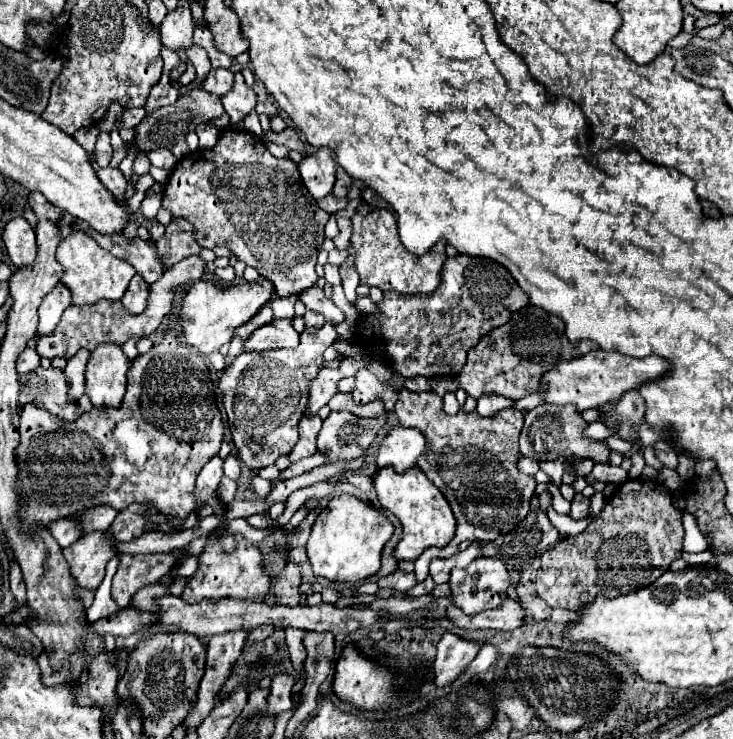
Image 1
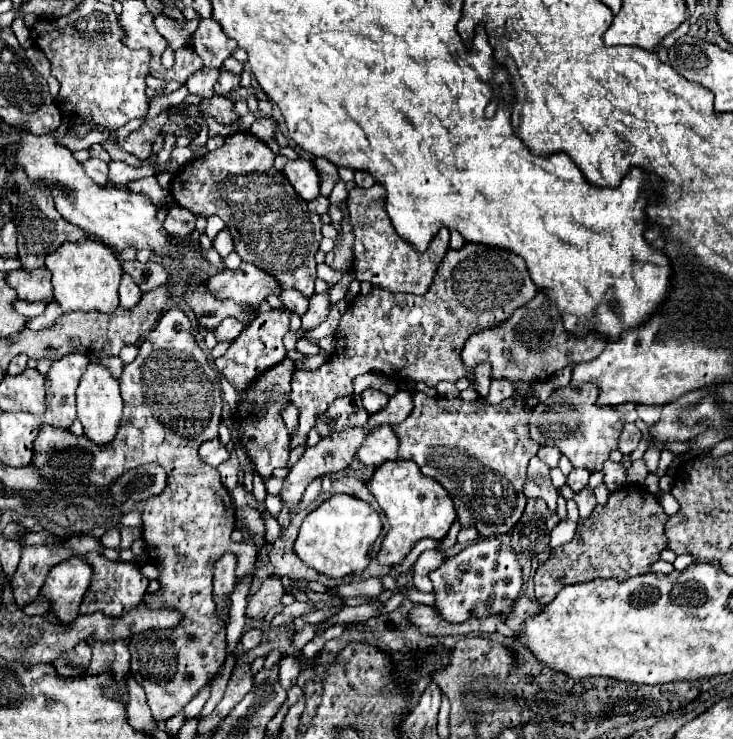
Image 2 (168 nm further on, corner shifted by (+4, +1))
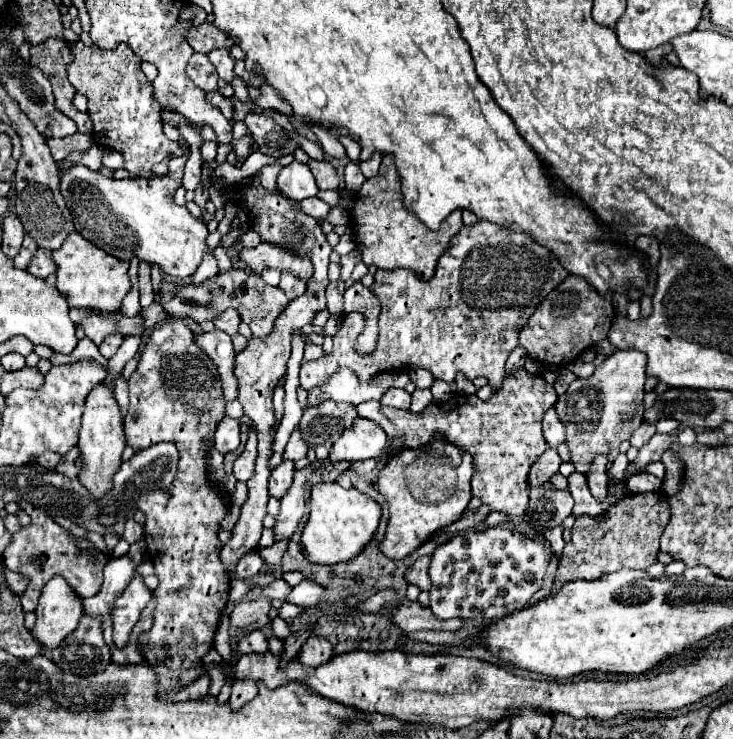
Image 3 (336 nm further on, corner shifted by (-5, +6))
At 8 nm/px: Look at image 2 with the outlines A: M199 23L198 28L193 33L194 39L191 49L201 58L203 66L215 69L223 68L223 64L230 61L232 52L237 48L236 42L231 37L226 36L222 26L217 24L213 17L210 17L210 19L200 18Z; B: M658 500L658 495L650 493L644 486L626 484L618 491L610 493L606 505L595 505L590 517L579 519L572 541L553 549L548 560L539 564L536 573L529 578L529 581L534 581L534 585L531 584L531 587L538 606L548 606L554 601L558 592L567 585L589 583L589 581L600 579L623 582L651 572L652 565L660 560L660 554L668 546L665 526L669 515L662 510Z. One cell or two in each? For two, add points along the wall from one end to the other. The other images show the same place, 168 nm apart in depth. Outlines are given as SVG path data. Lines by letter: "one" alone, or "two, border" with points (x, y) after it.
A: one
B: one

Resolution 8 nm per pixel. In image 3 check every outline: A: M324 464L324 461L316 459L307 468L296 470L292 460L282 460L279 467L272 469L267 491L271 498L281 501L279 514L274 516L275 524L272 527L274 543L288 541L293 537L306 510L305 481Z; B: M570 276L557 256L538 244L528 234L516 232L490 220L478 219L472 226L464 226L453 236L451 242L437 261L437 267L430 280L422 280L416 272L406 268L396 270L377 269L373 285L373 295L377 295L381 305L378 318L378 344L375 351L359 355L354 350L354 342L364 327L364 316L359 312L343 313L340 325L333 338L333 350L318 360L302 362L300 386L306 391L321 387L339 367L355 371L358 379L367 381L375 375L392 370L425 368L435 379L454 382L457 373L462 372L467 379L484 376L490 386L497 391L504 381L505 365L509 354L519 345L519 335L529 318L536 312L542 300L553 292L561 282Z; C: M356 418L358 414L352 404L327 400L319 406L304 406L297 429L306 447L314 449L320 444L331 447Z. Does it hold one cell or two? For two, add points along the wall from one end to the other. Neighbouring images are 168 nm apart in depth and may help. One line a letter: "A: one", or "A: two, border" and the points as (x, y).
A: two, border (296, 470), (291, 485), (279, 498)
B: one
C: one

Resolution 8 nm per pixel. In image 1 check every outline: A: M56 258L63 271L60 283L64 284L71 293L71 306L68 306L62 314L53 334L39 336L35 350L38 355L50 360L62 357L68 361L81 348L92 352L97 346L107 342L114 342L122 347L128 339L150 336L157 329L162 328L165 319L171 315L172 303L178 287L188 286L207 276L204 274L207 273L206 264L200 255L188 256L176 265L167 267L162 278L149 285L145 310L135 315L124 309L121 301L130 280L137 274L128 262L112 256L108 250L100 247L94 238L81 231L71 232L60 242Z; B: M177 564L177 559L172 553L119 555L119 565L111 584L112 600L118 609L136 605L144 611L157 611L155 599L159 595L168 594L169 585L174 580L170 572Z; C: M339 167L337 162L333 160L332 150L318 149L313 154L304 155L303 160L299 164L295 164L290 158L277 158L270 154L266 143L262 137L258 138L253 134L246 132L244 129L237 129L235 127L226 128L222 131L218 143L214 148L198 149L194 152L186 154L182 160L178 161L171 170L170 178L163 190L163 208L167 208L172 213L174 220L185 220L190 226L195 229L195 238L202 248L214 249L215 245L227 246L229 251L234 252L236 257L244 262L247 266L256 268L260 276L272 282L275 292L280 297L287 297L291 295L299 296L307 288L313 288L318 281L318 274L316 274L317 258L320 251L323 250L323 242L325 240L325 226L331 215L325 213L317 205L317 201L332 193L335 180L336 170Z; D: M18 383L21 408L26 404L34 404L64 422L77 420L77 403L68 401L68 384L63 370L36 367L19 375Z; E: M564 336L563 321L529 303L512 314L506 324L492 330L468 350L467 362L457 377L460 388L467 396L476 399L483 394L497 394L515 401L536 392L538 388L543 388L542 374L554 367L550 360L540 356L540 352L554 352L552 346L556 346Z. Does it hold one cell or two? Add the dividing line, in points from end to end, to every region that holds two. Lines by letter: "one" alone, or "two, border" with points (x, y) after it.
A: two, border (120, 301), (103, 298), (96, 303), (71, 305)
B: two, border (169, 574), (167, 573), (154, 583), (142, 587), (131, 598), (131, 604)
C: two, border (297, 164), (301, 182), (317, 200)
D: one
E: one

